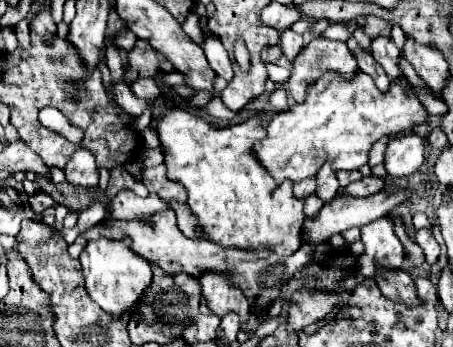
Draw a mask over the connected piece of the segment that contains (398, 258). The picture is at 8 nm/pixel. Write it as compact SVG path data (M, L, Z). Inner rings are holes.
M388 218L374 220L362 226L364 252L358 258L358 272L362 278L372 280L380 268L400 270L404 252L402 244L394 234L392 222Z

